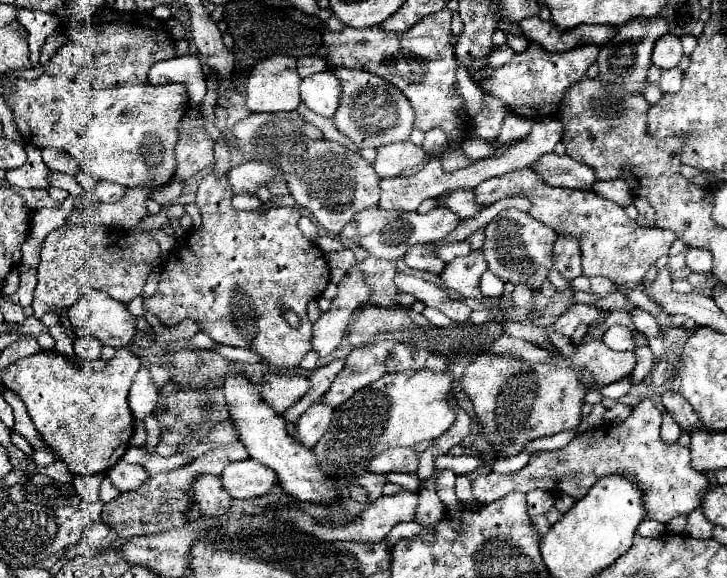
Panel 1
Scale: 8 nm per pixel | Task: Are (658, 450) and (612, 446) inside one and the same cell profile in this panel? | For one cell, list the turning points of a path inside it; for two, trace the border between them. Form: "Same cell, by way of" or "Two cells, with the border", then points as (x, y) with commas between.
Same cell, by way of (643, 452), (624, 455)

